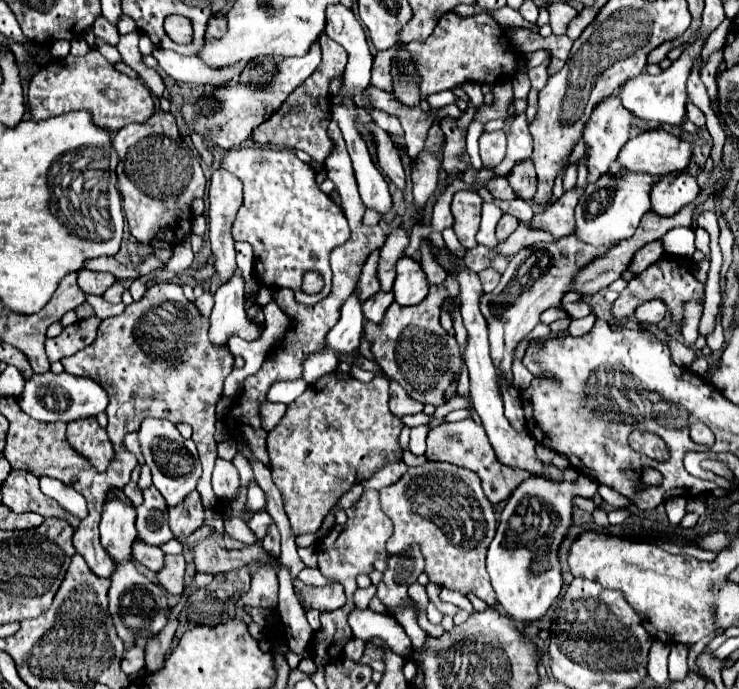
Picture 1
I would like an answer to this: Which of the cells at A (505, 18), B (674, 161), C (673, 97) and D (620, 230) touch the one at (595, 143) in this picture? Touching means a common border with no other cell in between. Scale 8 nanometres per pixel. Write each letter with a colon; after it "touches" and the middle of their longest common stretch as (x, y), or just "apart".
A: apart
B: touches (619, 151)
C: touches (624, 105)
D: touches (600, 177)

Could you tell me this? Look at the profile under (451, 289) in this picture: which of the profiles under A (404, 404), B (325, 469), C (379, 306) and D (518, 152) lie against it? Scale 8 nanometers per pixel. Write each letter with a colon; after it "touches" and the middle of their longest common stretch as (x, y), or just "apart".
A: touches (407, 392)
B: touches (386, 376)
C: touches (383, 314)
D: apart

